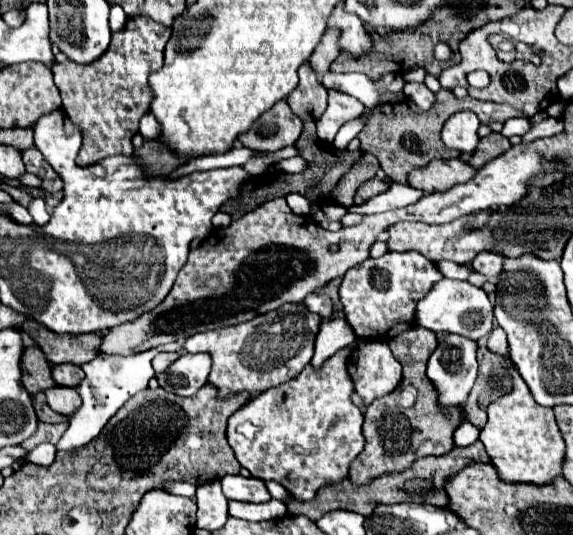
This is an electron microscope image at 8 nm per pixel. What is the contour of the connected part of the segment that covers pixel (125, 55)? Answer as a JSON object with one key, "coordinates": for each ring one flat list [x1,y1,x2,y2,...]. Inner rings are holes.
{"coordinates":[[146,16,128,18,124,28,112,34,110,48,100,60,92,64,76,64,70,60,52,64,62,108,82,134,82,148,76,158,78,166,90,166,116,154,130,156,134,152,132,138,138,134,138,122,148,112,152,100,148,78,162,66,164,44,170,34,172,30,168,26,156,24]]}

